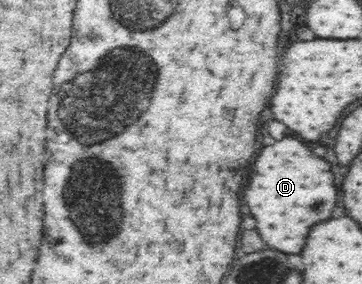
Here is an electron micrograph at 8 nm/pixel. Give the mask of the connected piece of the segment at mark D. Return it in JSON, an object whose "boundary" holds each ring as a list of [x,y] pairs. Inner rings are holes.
{"boundary":[[[284,138],[272,146],[264,146],[252,164],[248,186],[244,188],[244,200],[258,222],[260,236],[270,248],[286,254],[302,252],[310,228],[332,216],[336,198],[338,190],[330,164],[314,156],[296,138]]]}

